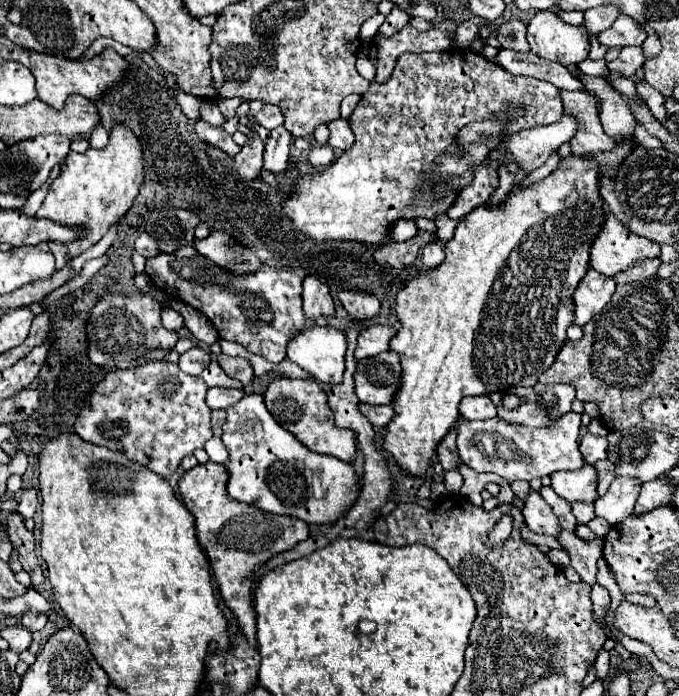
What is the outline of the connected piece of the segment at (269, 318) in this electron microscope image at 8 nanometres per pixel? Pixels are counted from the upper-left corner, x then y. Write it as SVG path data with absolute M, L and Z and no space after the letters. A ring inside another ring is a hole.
M192 245L180 247L174 253L160 253L146 259L144 269L154 287L198 309L214 325L218 335L226 341L244 345L250 353L280 363L286 357L286 345L304 329L306 317L302 313L302 279L304 269L274 269L260 267L252 275L232 275L224 279L224 269L204 259ZM282 271L290 271L290 277Z

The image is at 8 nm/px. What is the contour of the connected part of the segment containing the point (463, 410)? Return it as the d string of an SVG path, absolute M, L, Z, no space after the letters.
M484 395L484 397L466 397L460 403L460 415L466 421L474 419L492 419L496 415L494 403Z

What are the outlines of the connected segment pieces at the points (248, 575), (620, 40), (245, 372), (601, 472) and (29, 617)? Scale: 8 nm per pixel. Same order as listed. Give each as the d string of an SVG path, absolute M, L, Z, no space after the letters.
M208 461L204 465L196 465L194 469L186 471L178 487L186 509L196 517L196 535L210 559L218 593L228 605L228 609L240 621L246 639L252 645L256 645L256 617L250 595L252 575L256 575L258 569L274 555L292 549L296 543L304 541L310 535L310 531L308 525L296 517L272 515L260 511L258 507L230 499L226 495L226 483L228 483L226 467Z
M620 15L610 29L598 35L598 41L606 47L628 47L628 45L640 47L644 39L646 39L646 33L640 29L640 25L634 19L626 15Z
M218 355L218 363L226 371L226 375L238 379L242 383L242 387L252 385L254 371L252 371L250 361L244 361L242 357L226 357L226 361L220 361L220 355Z
M604 459L604 461L594 463L594 467L598 471L598 497L602 497L614 479L614 463Z
M24 613L22 615L22 619L20 619L20 623L22 623L22 627L26 627L28 631L32 631L32 633L36 633L36 631L42 631L44 629L44 625L46 625L46 615L32 615L32 613Z

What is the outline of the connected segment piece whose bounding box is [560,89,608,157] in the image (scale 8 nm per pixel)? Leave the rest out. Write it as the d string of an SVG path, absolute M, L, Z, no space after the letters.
M560 89L564 113L576 117L578 131L572 137L572 153L588 155L588 151L608 151L608 135L602 131L598 119L596 99L584 91L566 91Z

